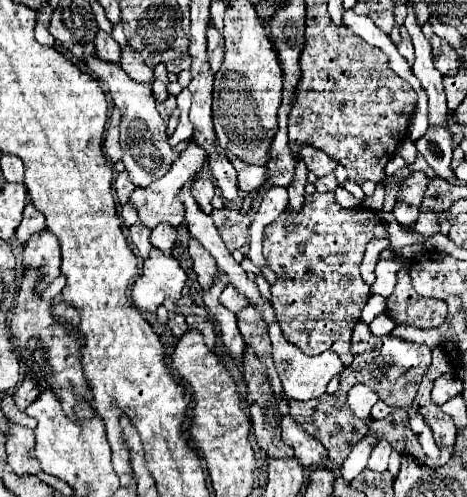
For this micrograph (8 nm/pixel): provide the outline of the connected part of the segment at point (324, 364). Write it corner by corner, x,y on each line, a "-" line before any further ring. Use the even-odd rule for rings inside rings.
273,323
269,327
269,337
271,337
271,345
273,345
273,359
275,359
275,367
279,373
279,379
283,383
283,391
289,399
297,399
297,401
309,401
315,397
321,397
325,393
327,383
337,377
343,371
343,363
339,359
339,355
335,355
333,351
325,351
321,355
307,355
303,353
299,347
295,347
293,343
289,343
281,329
279,323

